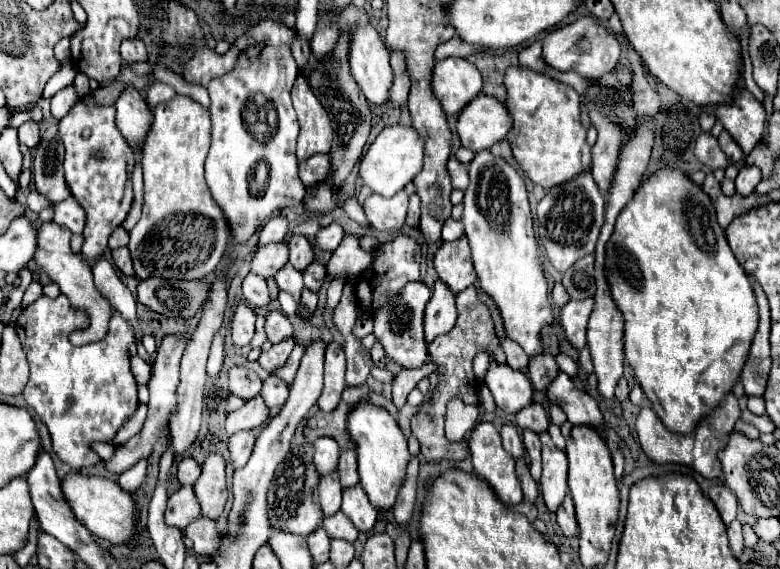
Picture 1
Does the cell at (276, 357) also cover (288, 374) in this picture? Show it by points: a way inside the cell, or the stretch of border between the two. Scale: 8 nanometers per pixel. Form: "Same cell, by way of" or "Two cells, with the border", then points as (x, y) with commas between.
Two cells, with the border (272, 374), (277, 368), (283, 367), (283, 364), (285, 364), (285, 362), (289, 359), (291, 352), (296, 348), (296, 345), (298, 345)

